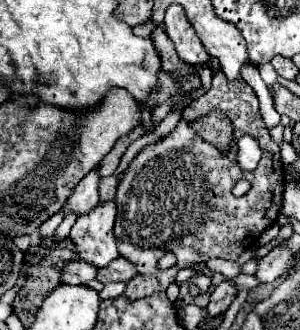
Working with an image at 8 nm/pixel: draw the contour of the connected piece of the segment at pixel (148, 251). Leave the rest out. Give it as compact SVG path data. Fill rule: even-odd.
M210 59L208 65L214 71L212 87L184 109L180 123L166 137L142 149L118 179L114 235L120 257L136 265L136 277L140 279L140 285L126 287L126 299L136 301L164 291L174 281L176 271L184 267L206 263L216 257L236 261L238 255L250 247L266 227L274 225L280 215L284 165L280 147L270 139L258 111L258 97L244 81L228 83L216 59ZM214 103L218 103L218 109L226 113L234 125L234 149L236 139L242 135L254 135L258 140L262 157L256 171L244 173L234 165L236 161L232 161L234 149L226 153L218 151L192 129L196 119L216 109ZM238 179L252 181L252 189L242 197L232 195L232 185ZM166 251L172 251L178 263L174 271L170 269L164 273L156 267L156 261Z

